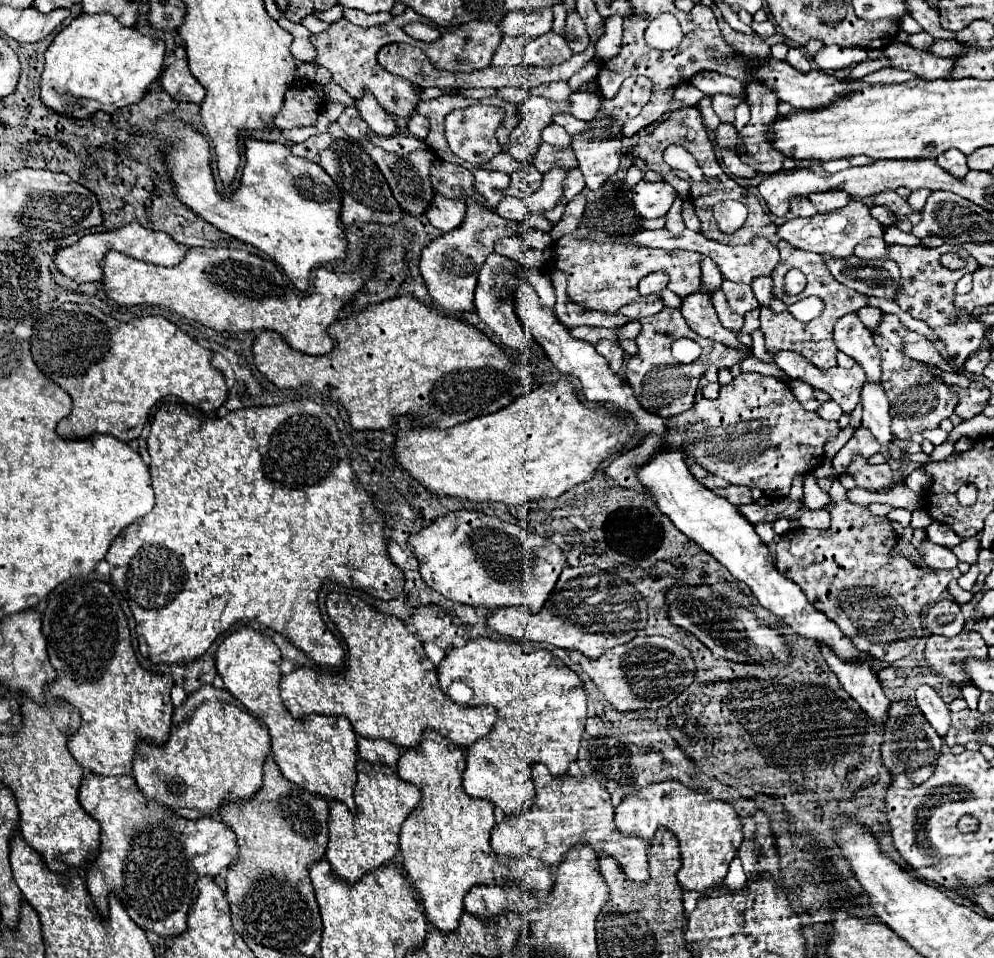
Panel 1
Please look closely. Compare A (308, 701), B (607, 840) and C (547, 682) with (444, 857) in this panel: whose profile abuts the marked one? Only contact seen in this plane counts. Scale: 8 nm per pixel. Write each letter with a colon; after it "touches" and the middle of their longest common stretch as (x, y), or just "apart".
A: touches (440, 734)
B: touches (519, 856)
C: touches (464, 787)

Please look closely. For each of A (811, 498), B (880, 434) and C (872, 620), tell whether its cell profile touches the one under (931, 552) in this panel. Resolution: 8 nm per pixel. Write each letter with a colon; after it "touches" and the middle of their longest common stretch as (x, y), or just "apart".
A: apart
B: apart
C: touches (944, 569)

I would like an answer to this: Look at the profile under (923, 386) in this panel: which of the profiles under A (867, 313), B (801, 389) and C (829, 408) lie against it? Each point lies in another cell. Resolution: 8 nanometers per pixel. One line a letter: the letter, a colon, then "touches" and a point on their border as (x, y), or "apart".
A: touches (878, 322)
B: apart
C: apart

